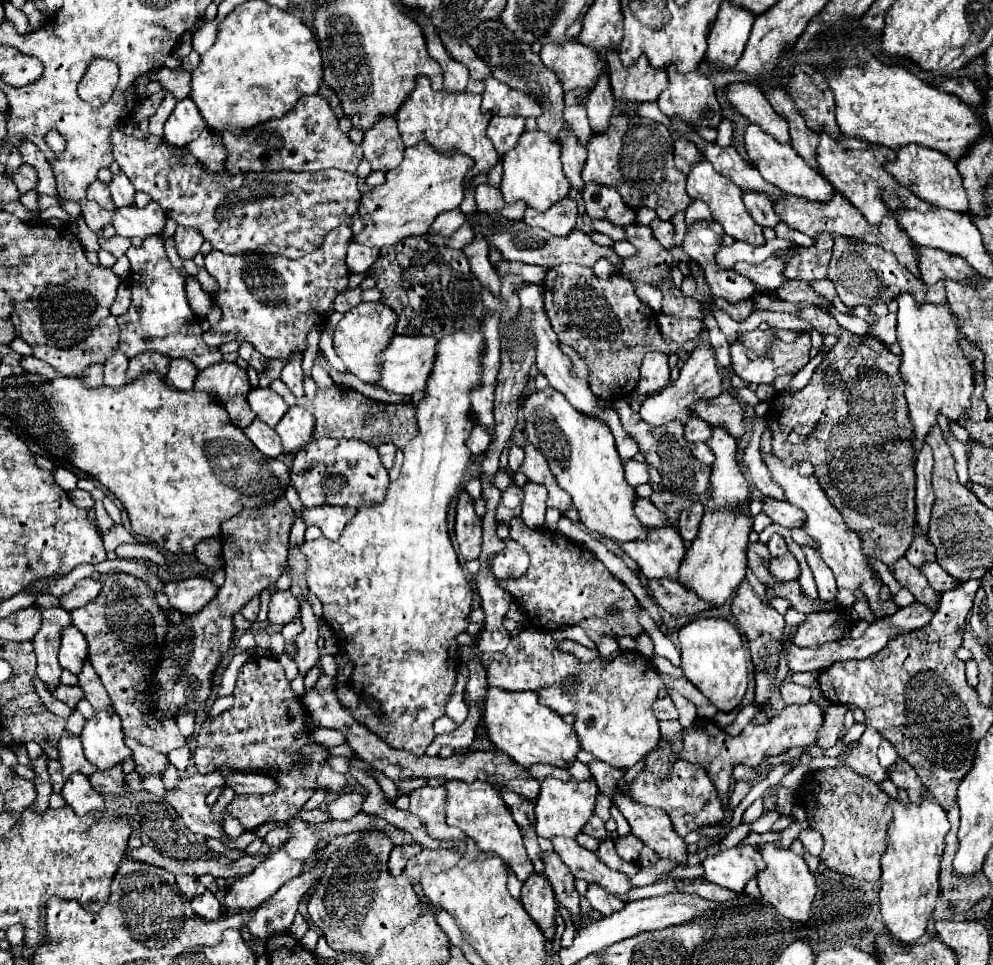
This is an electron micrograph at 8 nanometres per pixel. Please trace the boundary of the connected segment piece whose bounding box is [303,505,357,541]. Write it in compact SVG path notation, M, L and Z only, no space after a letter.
M321 505L321 507L309 507L303 511L303 519L307 525L317 525L323 535L329 541L337 541L339 535L343 533L347 521L355 515L357 511L351 507L329 507L329 505Z

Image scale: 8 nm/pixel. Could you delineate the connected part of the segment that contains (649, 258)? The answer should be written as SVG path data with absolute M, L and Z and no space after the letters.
M633 223L625 229L625 239L635 245L637 253L623 259L621 275L631 283L659 283L667 279L675 267L671 251L667 251L653 235L649 225Z

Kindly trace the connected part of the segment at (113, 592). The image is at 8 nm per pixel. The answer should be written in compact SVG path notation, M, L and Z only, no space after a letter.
M115 571L103 581L103 589L93 601L71 611L71 623L89 643L89 661L101 677L113 709L123 721L123 733L159 753L183 747L185 737L181 735L175 717L157 717L151 707L153 697L135 689L137 683L147 681L157 671L169 629L167 613L157 605L155 591L145 581Z

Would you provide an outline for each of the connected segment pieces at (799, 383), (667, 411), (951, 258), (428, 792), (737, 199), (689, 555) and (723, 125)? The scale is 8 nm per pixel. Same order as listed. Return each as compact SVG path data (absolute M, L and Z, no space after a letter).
M819 353L816 358L812 358L807 365L794 375L790 385L785 391L799 391L809 383L815 369L823 362L826 353Z
M701 339L699 345L693 349L693 353L689 355L689 359L685 361L685 365L681 367L681 375L675 383L671 383L669 387L661 389L661 393L655 393L653 397L643 399L641 403L641 417L649 423L649 425L665 425L669 421L687 421L691 417L689 407L693 401L697 399L711 399L717 397L723 391L723 383L721 383L721 373L717 367L717 355L713 345L707 339Z
M913 245L917 259L919 259L919 271L921 281L927 285L937 283L939 279L953 279L953 281L965 281L973 277L973 269L967 261L961 261L957 255L945 253L941 249L921 247Z
M415 789L411 791L409 811L427 825L427 833L435 839L465 839L461 829L445 823L445 789Z
M701 159L697 165L693 165L693 169L689 171L687 175L687 193L691 199L701 199L709 205L711 209L711 215L715 221L721 223L723 231L727 235L731 235L733 239L739 239L739 241L747 241L751 245L763 245L765 243L765 237L763 237L763 231L761 231L761 225L757 225L753 221L753 217L749 215L749 211L745 209L743 205L743 199L741 199L741 189L737 189L733 185L733 181L729 181L727 177L721 177L711 165L707 159Z
M715 427L713 437L709 439L707 445L715 453L715 463L711 465L713 495L711 495L711 499L707 503L707 511L701 519L701 529L697 533L697 539L691 543L691 547L685 553L685 559L681 561L677 581L681 585L685 585L685 589L695 593L707 605L719 607L733 595L733 591L745 577L745 569L747 569L745 549L749 543L749 531L751 531L753 519L747 513L735 515L735 513L731 513L731 509L739 507L739 505L747 505L751 491L749 491L747 479L739 471L737 459L735 459L735 453L737 453L735 437L731 437L725 429Z
M723 119L718 126L716 143L725 148L731 145L733 138L732 124L728 119Z

